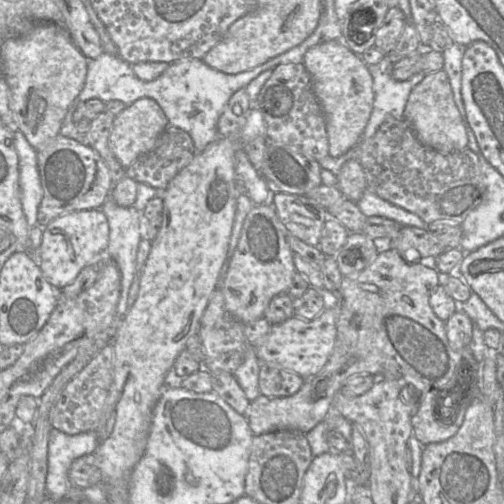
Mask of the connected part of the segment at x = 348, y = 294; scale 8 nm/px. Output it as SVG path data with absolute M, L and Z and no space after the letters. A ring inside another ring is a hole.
M388 246L382 247L376 258L364 270L343 277L337 292L342 299L341 313L337 321L337 337L327 364L316 376L306 379L301 389L292 396L260 395L250 401L246 418L252 433L261 435L278 430L297 430L306 434L332 411L335 395L350 378L360 374L370 374L385 380L402 378L408 382L407 385L414 387L418 393L419 408L416 415L412 417L413 434L423 446L444 442L453 437L463 424L466 410L472 400L464 397L469 393L469 389L465 389L467 381L463 380L462 372L466 357L460 356L457 350L451 348L446 335L446 323L436 316L429 303L431 294L442 282L443 276L438 270L420 262L409 263L397 250ZM354 316L361 317L358 327L352 326ZM459 393L463 397L456 409L442 404L445 395L459 395Z

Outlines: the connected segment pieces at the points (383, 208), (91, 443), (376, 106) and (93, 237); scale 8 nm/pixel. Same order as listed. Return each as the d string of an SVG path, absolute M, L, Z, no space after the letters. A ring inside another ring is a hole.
M366 189L361 199L356 203L366 217L379 216L394 220L402 226L427 228L427 224L416 214L391 204Z
M51 428L48 437L46 497L65 498L72 486L68 473L71 463L83 455L93 454L97 448L95 432L69 435Z
M387 55L379 63L367 66L373 79L374 101L361 140L373 136L387 118L404 119L404 109L411 90L427 74L418 72L407 80L395 80L392 76L393 63Z
M101 209L79 210L65 213L51 221L43 230L38 250L32 256L45 279L58 289L72 283L88 264L103 259L109 243L109 224Z

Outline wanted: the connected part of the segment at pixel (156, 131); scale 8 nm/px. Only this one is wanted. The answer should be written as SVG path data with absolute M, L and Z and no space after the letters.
M141 98L127 106L113 121L109 147L124 169L155 146L160 135L169 126L168 119L159 104L151 98Z

